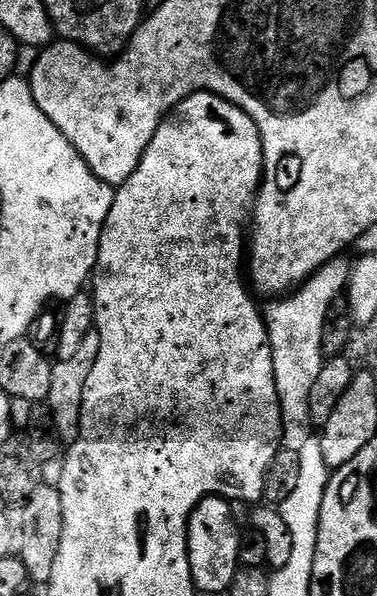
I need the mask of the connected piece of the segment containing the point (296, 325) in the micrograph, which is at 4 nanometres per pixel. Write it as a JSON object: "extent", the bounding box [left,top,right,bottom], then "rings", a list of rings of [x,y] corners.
{"extent":[266,258,350,452],"rings":[[[347,258],[331,259],[325,267],[313,273],[305,283],[287,297],[279,298],[266,311],[268,343],[272,346],[272,364],[276,392],[280,398],[280,412],[284,414],[283,448],[299,452],[304,443],[314,436],[314,424],[310,413],[310,393],[318,373],[322,373],[326,362],[324,354],[324,333],[329,326],[328,314],[332,302],[345,294],[350,278],[350,263]]]}

